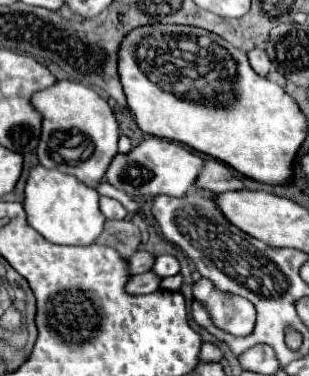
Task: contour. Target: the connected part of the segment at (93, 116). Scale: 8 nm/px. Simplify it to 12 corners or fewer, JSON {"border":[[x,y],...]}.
{"border":[[79,82],[37,92],[39,164],[95,188],[117,154],[109,104]]}

